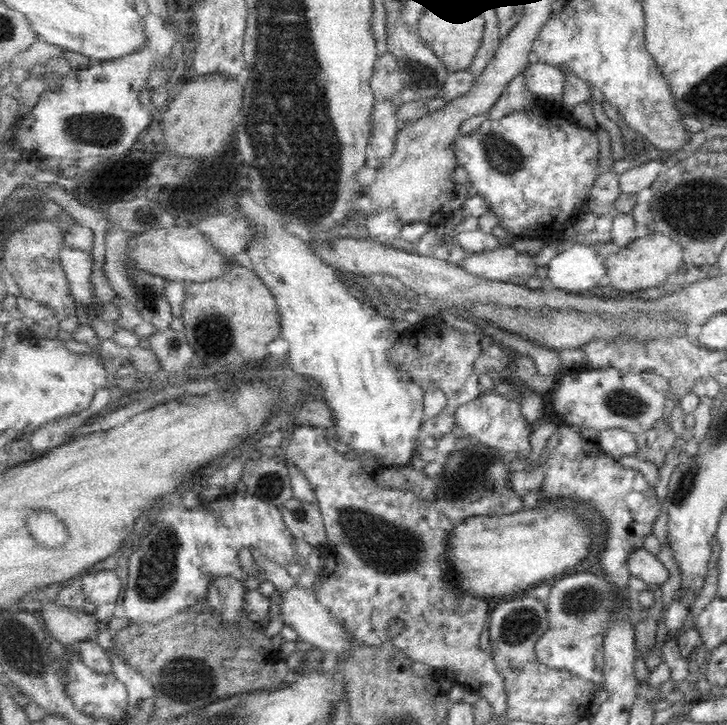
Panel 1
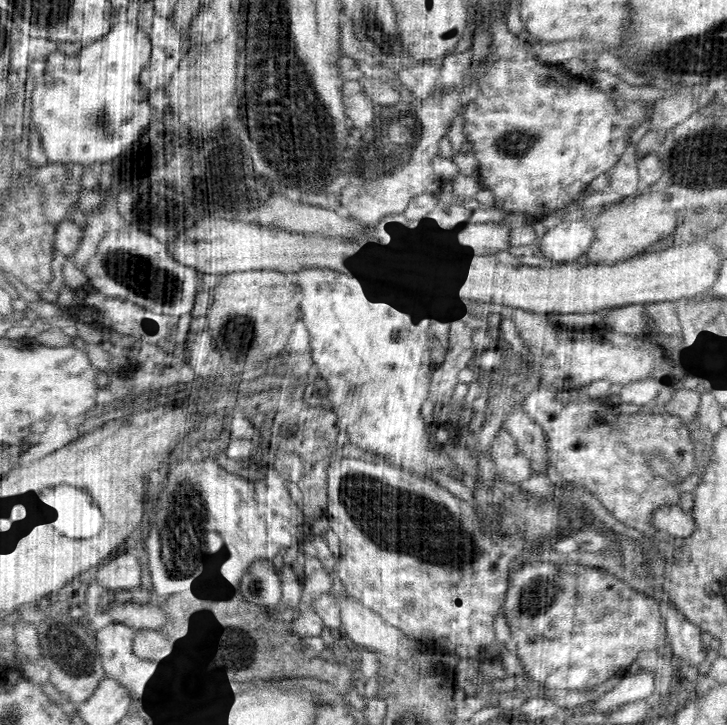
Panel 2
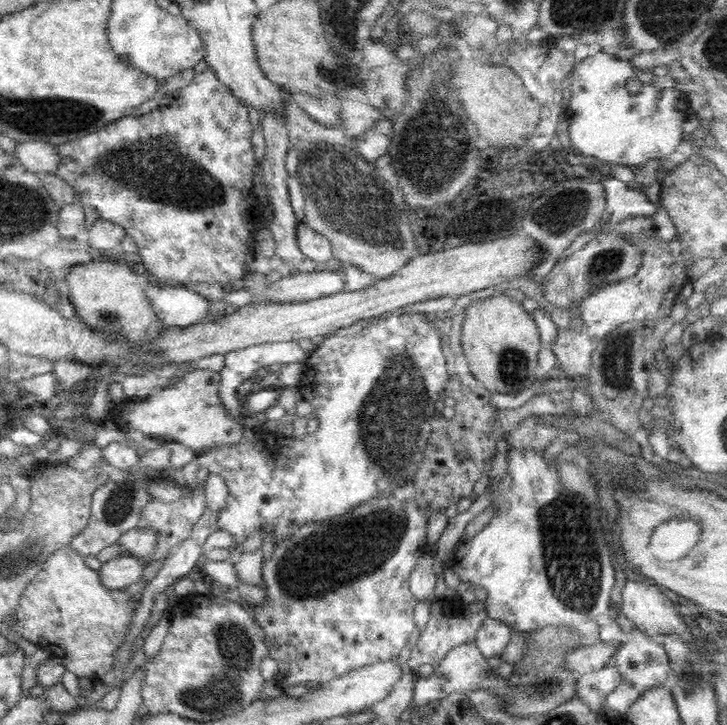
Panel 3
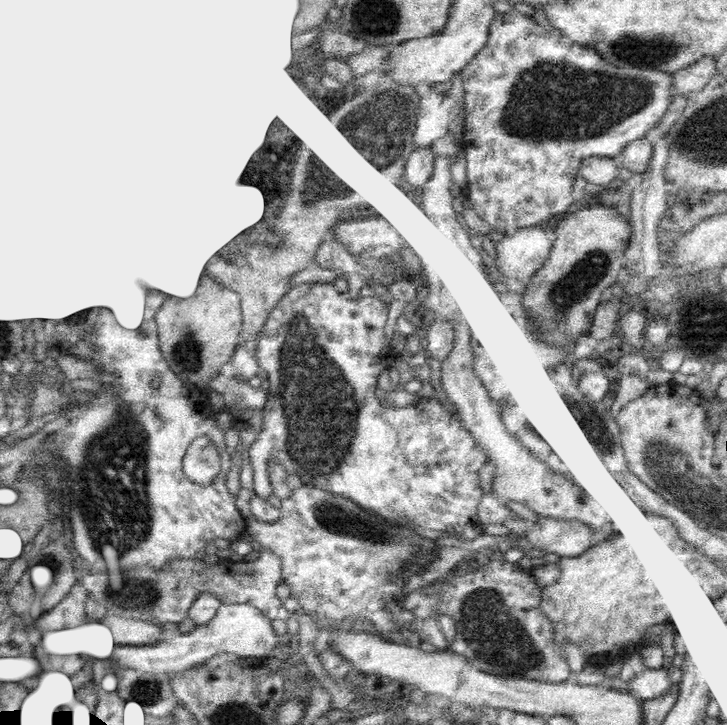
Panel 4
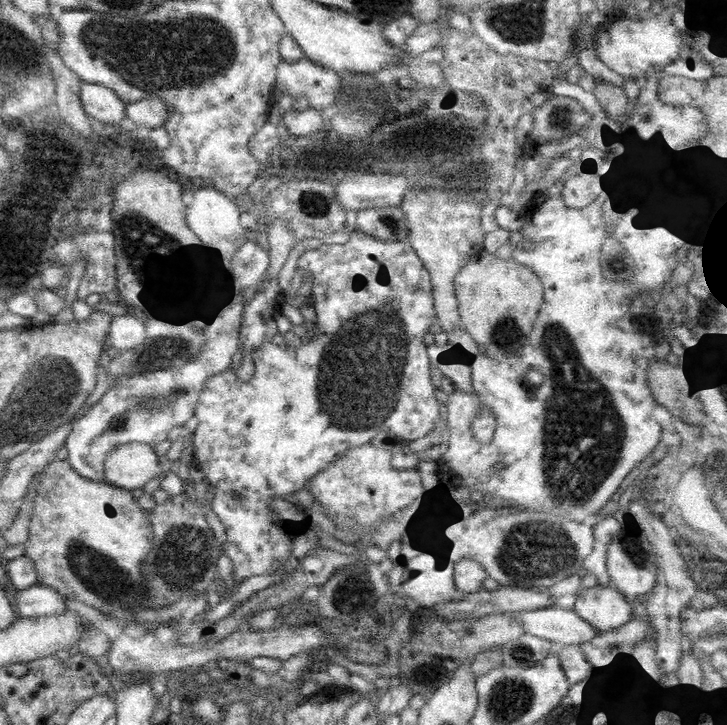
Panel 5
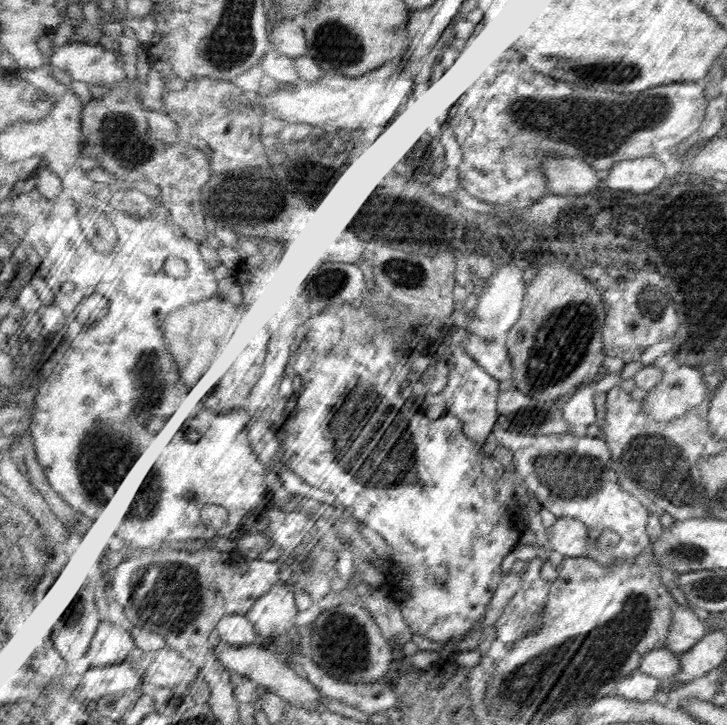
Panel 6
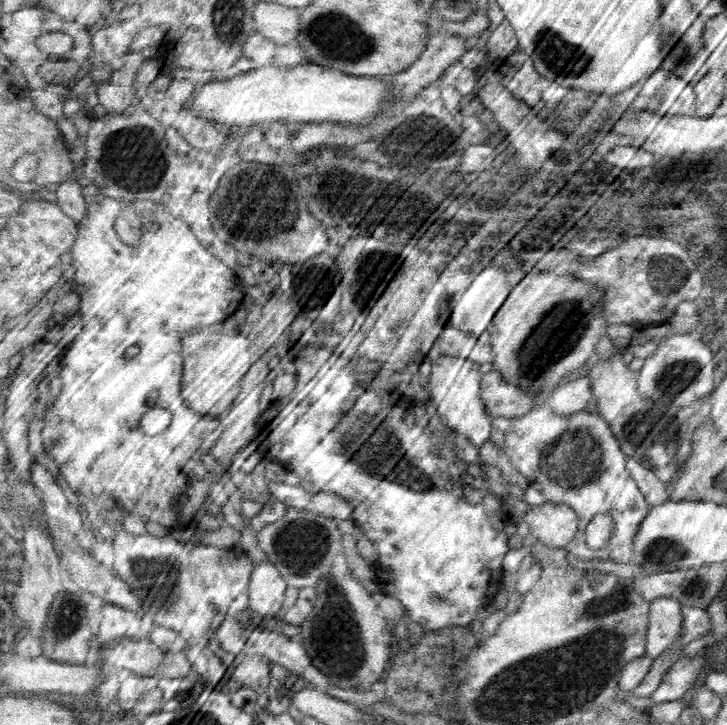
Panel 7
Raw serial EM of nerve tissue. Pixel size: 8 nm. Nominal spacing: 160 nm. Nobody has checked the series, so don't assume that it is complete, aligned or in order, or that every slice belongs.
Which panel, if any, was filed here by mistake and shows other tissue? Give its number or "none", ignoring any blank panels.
none

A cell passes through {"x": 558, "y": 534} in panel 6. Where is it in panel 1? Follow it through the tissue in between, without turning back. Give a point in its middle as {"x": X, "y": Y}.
{"x": 642, "y": 565}

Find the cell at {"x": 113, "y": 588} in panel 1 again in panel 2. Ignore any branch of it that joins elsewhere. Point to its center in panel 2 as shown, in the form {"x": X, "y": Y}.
{"x": 123, "y": 573}

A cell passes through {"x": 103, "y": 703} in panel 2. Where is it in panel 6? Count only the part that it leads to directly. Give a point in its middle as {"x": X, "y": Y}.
{"x": 113, "y": 645}

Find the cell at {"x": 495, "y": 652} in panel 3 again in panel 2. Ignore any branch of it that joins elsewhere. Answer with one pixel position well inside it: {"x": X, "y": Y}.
{"x": 265, "y": 585}

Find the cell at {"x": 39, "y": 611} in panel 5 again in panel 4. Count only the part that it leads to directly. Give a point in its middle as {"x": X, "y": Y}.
{"x": 652, "y": 684}

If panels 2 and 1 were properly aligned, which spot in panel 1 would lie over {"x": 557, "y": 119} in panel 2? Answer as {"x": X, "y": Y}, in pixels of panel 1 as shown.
{"x": 557, "y": 151}

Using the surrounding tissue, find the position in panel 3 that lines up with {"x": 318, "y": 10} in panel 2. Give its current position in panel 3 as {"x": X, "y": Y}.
{"x": 391, "y": 48}

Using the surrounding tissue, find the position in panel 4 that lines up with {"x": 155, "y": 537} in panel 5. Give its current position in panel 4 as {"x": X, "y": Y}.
{"x": 520, "y": 604}

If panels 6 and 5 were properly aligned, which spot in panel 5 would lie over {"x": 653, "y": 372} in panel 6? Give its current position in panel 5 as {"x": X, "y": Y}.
{"x": 60, "y": 297}

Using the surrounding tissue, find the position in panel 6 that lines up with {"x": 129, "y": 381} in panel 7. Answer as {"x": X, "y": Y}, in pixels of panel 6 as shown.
{"x": 120, "y": 381}

